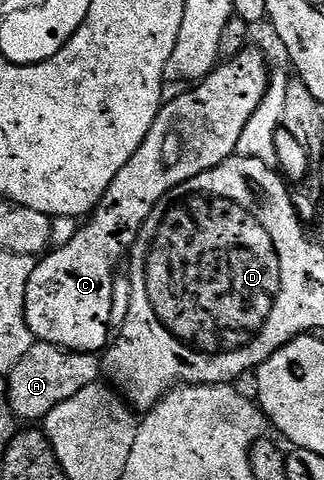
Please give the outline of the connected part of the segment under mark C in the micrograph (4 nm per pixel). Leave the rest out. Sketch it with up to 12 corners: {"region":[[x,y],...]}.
{"region":[[263,53],[161,106],[26,285],[33,340],[109,346],[116,262],[166,193],[236,154]]}

